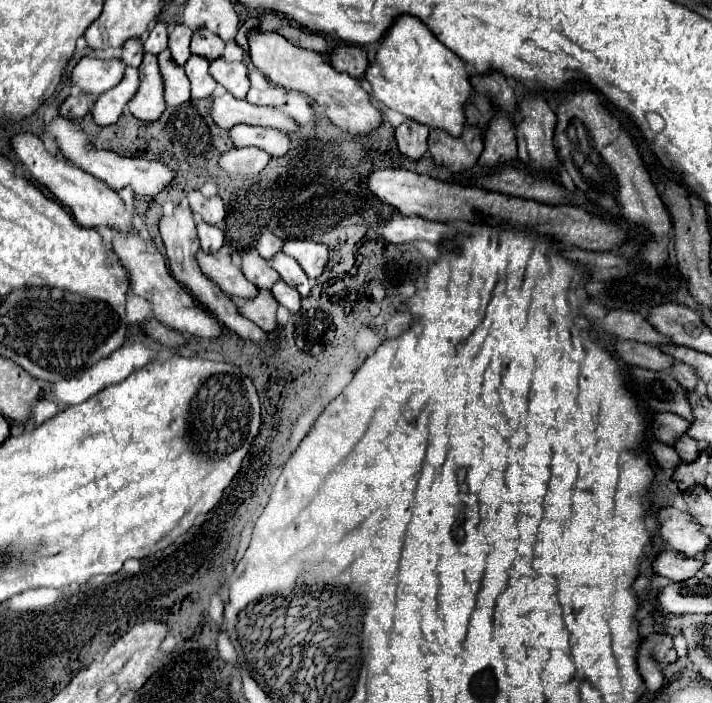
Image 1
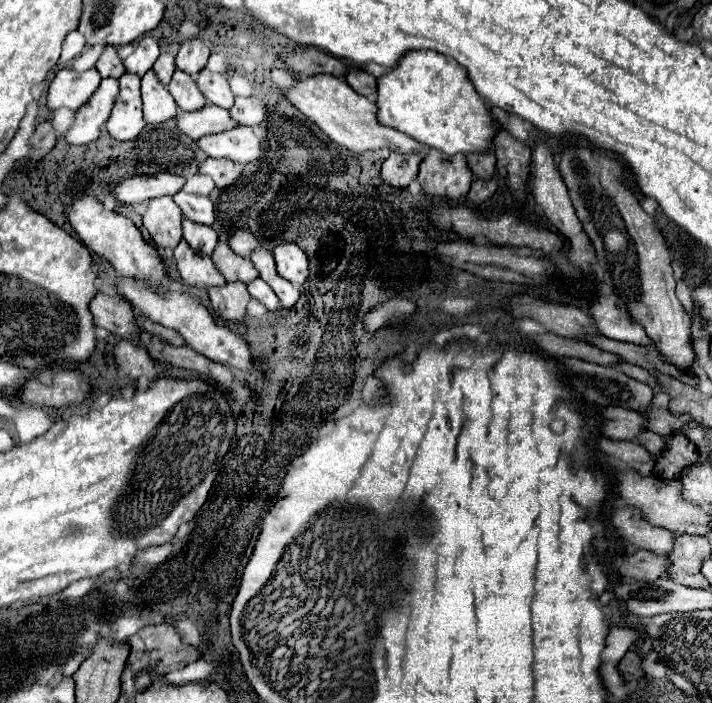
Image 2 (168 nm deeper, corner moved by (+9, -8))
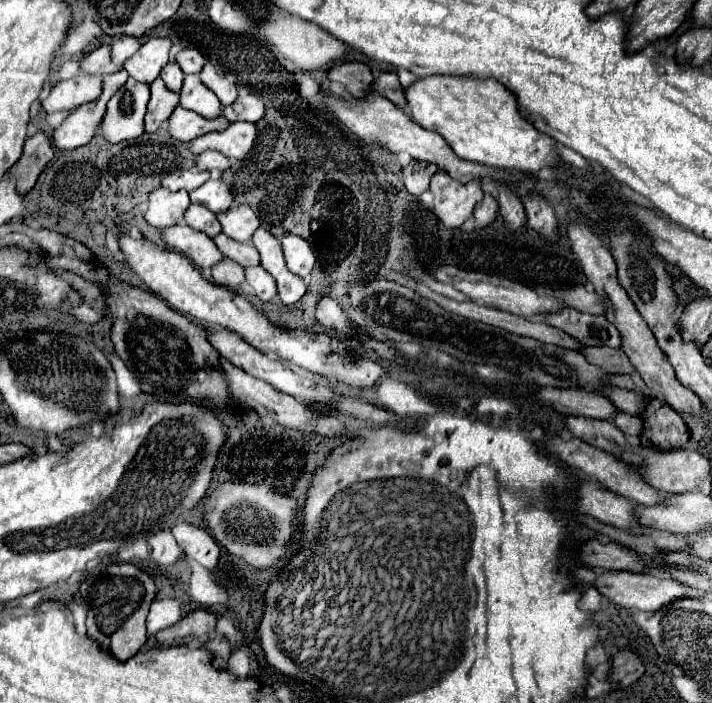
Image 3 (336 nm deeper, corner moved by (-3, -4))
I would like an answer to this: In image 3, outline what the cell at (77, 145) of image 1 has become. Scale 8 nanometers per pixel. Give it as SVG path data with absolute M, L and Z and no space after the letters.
M180 170L180 172L174 172L174 174L168 174L164 180L162 180L162 186L176 192L176 190L186 190L186 192L192 192L196 190L198 186L202 186L206 180L210 178L210 172L200 172L200 170Z

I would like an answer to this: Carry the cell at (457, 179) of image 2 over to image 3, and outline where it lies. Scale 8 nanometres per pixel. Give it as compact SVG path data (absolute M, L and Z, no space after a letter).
M436 172L432 176L430 190L434 194L434 212L450 230L460 228L472 216L474 206L484 196L478 180L460 184L446 172Z

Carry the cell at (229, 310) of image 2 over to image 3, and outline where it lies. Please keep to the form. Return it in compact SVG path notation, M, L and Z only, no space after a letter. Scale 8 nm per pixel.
M222 258L220 264L212 266L212 280L218 286L230 288L230 290L238 290L240 282L244 280L244 268L228 258Z

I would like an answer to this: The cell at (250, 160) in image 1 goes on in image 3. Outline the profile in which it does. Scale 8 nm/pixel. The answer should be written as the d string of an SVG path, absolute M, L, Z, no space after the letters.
M208 150L208 152L202 152L200 156L196 156L196 168L198 168L198 170L218 168L220 172L224 172L224 170L230 168L230 160L228 160L224 154L220 154L220 152Z

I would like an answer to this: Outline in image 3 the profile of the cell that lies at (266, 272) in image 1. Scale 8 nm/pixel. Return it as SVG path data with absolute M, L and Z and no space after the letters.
M220 232L220 236L212 238L216 248L226 256L232 258L234 262L242 264L242 266L258 266L260 264L260 256L256 252L256 248L248 242L236 242L232 238L228 238L226 234Z

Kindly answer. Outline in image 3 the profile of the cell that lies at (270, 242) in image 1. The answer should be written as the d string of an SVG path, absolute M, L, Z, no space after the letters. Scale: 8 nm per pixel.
M246 204L228 208L226 212L220 212L218 214L218 220L220 220L222 232L226 236L230 236L232 240L238 240L238 242L250 242L252 234L260 226L258 216Z

